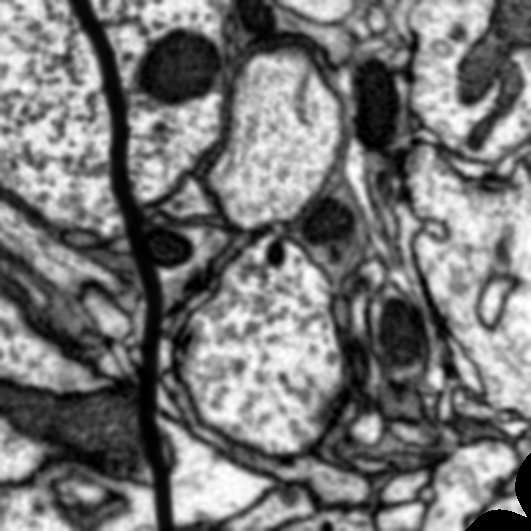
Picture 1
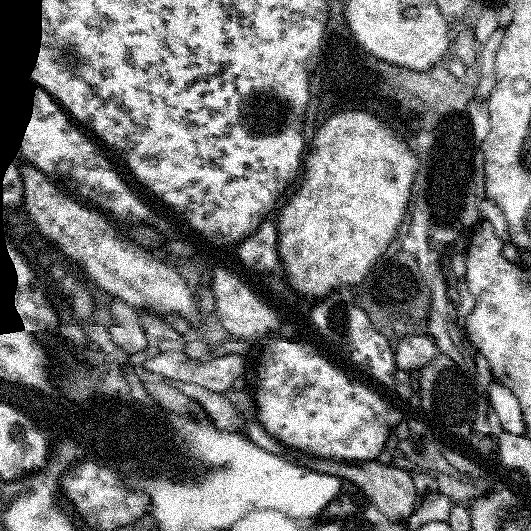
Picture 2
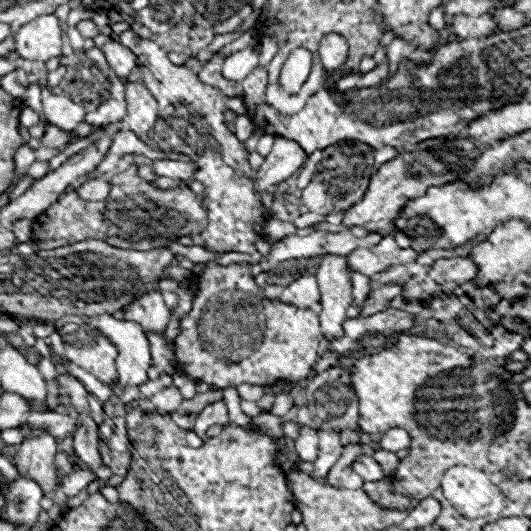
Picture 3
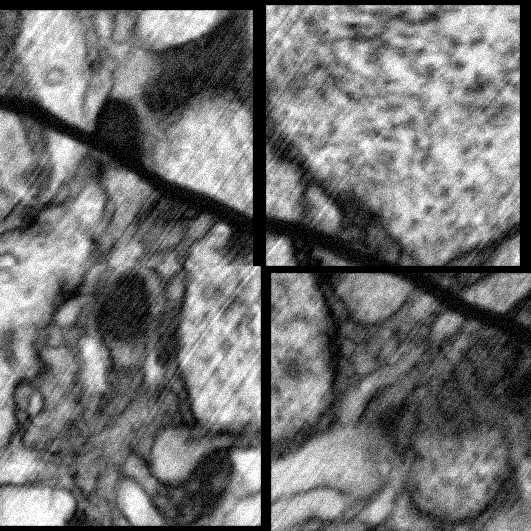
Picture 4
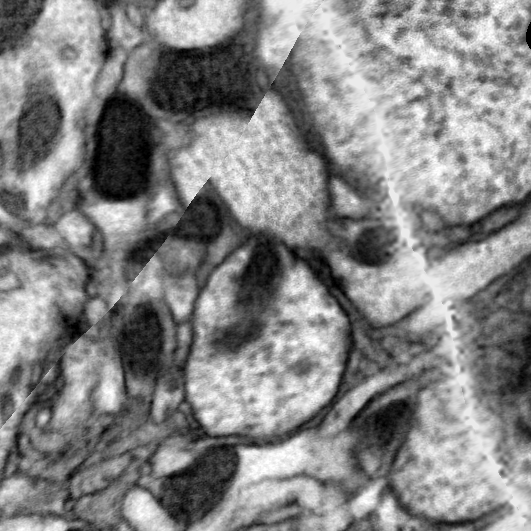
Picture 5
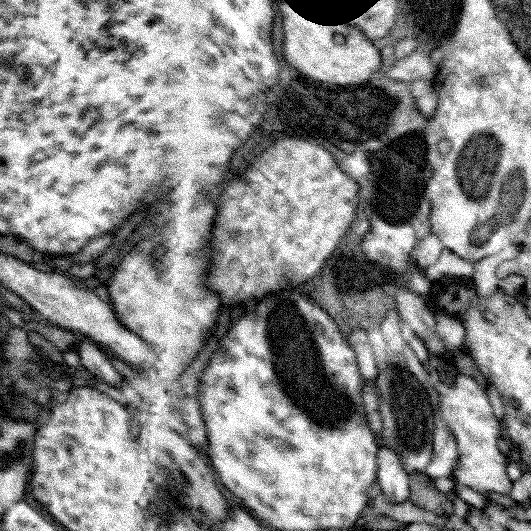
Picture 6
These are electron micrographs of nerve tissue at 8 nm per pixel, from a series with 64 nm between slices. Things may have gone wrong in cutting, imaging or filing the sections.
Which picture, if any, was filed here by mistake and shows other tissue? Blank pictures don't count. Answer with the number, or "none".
3

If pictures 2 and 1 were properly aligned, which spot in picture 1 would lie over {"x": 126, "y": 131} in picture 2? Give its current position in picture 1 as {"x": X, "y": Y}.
{"x": 88, "y": 92}

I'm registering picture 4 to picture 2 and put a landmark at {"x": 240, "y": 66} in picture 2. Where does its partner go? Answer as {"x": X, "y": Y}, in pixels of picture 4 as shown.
{"x": 330, "y": 29}

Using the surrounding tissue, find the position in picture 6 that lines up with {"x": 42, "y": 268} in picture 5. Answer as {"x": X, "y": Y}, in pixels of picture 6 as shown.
{"x": 467, "y": 296}

